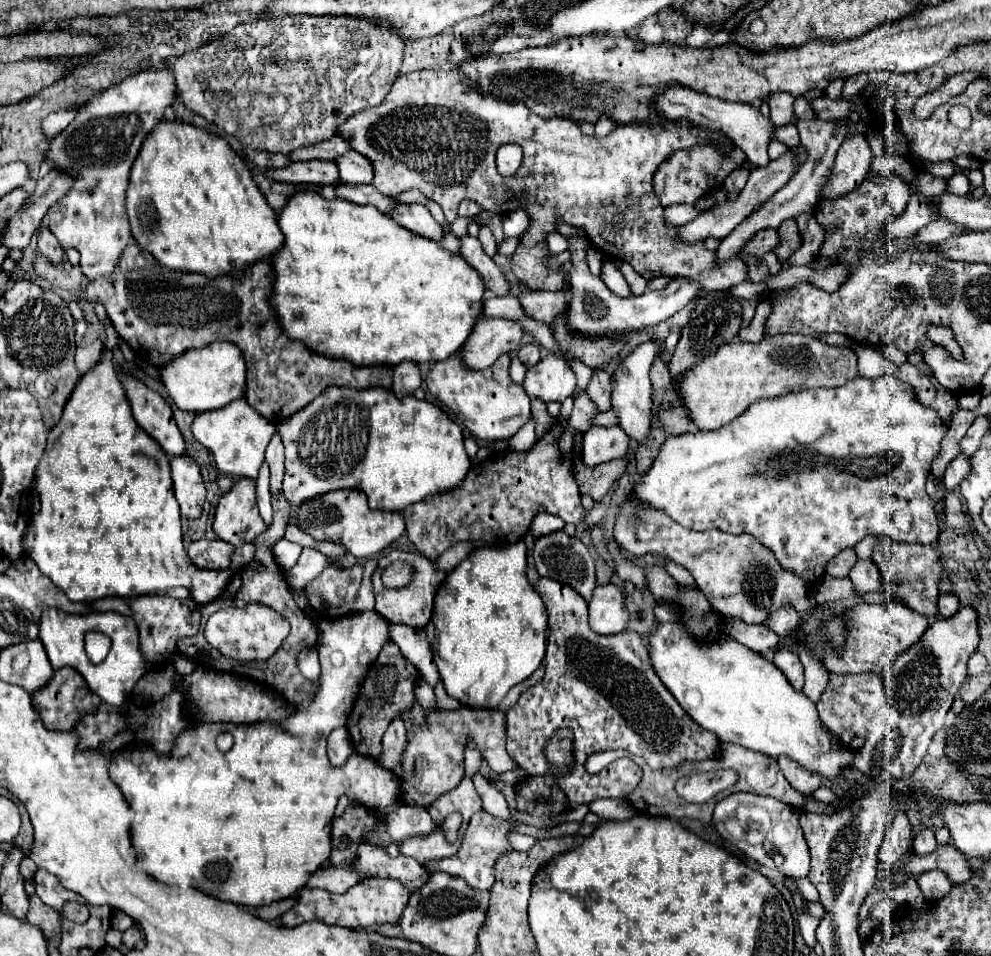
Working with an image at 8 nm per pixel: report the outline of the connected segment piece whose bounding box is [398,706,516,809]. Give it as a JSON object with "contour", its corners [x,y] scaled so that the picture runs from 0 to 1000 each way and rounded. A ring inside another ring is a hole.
{"contour":[[[465,738],[460,744],[442,743],[430,746],[430,758],[412,765],[412,777],[404,792],[404,834],[402,838],[416,844],[432,846],[444,832],[456,827],[468,811],[468,786],[476,775],[498,809],[509,809],[521,802],[511,786],[511,754],[501,742],[476,742]]]}

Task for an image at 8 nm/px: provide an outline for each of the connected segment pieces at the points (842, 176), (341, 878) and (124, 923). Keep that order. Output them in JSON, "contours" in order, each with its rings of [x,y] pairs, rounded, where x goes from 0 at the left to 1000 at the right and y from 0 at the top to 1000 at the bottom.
{"contours":[[[[862,141],[852,145],[846,156],[840,181],[829,198],[827,210],[842,210],[862,200],[876,183],[880,171],[880,158],[870,141]]],[[[355,903],[343,905],[343,907],[325,907],[313,917],[311,926],[331,930],[335,934],[349,934],[355,926],[363,924],[363,915],[355,915],[353,905]]],[[[115,953],[113,955],[113,970],[119,974],[127,974],[129,970],[133,970],[133,961],[123,953]]]]}

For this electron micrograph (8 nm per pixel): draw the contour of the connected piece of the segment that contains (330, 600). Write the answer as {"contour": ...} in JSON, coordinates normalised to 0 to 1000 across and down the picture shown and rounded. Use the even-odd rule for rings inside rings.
{"contour":[[[377,585],[363,587],[353,595],[343,595],[333,589],[317,608],[313,608],[307,614],[307,620],[313,629],[313,633],[317,635],[317,639],[331,647],[341,647],[341,645],[347,645],[357,639],[375,639],[377,637],[377,618],[375,618],[373,604],[375,604],[375,597],[379,595],[379,591],[381,589]]]}

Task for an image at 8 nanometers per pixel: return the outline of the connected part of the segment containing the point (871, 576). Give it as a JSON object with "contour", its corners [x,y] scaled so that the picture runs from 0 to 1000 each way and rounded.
{"contour":[[[866,585],[862,589],[862,593],[858,595],[858,606],[860,606],[864,618],[868,618],[868,620],[892,618],[888,614],[888,597],[886,597],[886,593],[878,585],[874,585],[874,587]]]}

